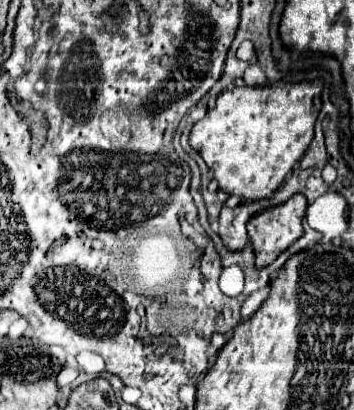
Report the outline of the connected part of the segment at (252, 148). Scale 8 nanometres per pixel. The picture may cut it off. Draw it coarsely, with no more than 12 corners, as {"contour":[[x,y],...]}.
{"contour":[[322,80],[242,84],[194,124],[220,190],[270,196],[314,138]]}

